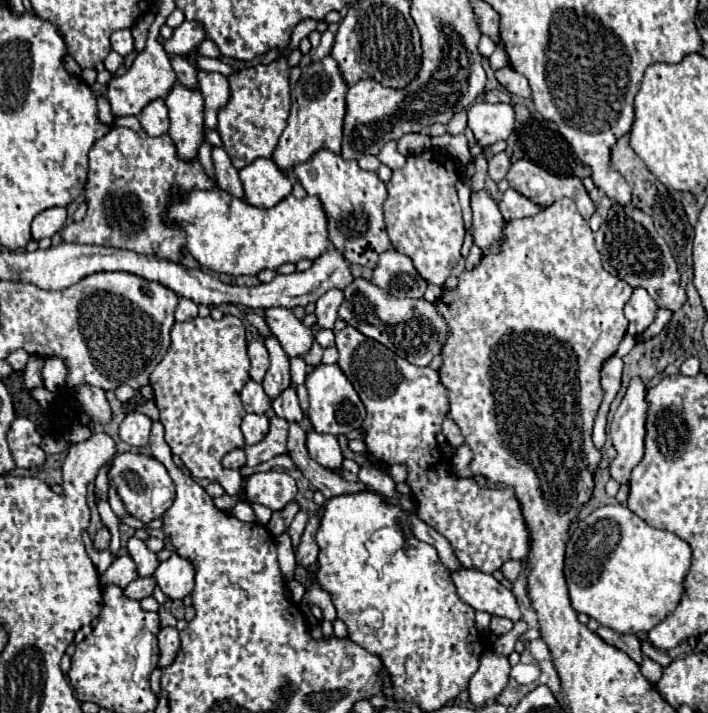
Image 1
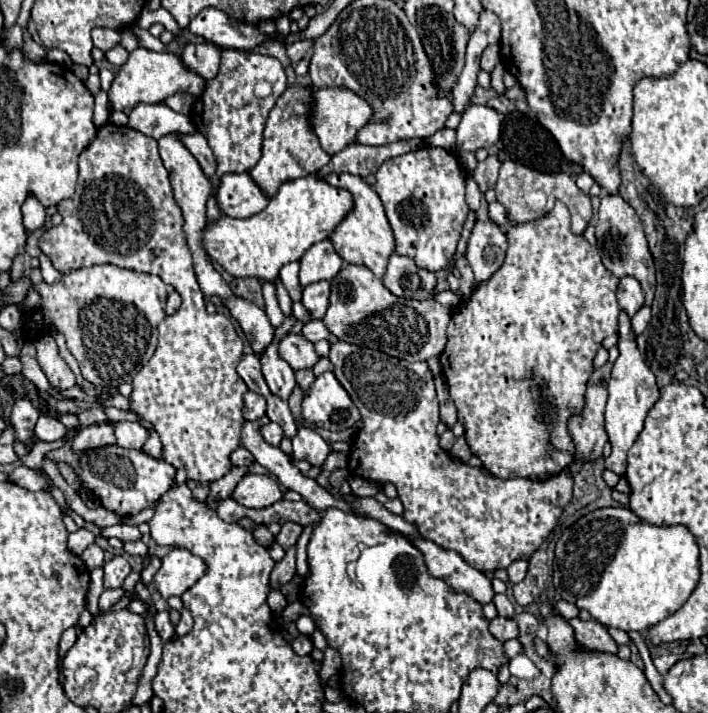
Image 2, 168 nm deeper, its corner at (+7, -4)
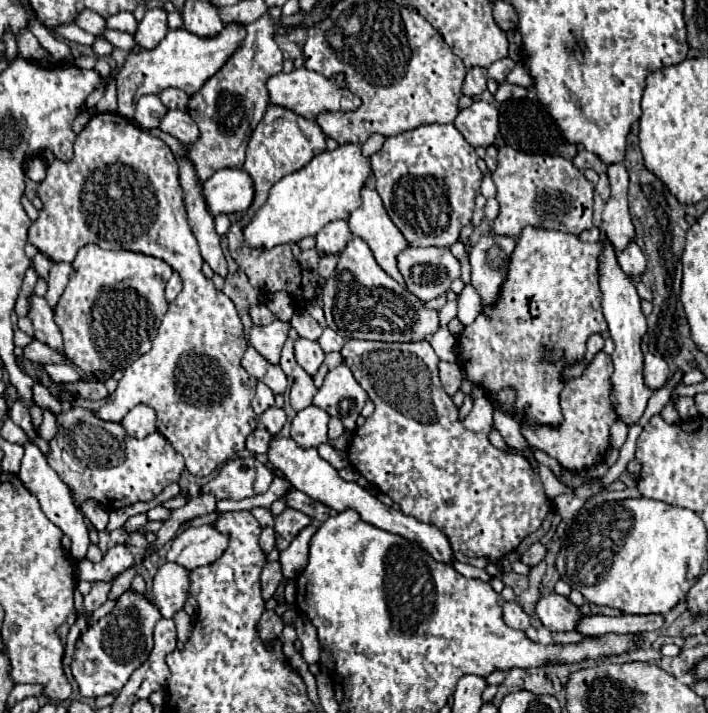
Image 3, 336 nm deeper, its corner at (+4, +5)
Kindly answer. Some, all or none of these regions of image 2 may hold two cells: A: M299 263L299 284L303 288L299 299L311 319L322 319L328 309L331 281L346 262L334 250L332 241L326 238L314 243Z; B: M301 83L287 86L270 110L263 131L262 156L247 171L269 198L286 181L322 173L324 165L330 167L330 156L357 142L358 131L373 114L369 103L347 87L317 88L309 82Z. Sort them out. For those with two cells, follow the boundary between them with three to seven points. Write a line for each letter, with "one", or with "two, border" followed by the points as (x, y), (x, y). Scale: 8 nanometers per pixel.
A: two, border (330, 282), (324, 279), (318, 280), (310, 282), (303, 288)
B: two, border (306, 84), (310, 93), (309, 128), (316, 135), (320, 146), (330, 155)

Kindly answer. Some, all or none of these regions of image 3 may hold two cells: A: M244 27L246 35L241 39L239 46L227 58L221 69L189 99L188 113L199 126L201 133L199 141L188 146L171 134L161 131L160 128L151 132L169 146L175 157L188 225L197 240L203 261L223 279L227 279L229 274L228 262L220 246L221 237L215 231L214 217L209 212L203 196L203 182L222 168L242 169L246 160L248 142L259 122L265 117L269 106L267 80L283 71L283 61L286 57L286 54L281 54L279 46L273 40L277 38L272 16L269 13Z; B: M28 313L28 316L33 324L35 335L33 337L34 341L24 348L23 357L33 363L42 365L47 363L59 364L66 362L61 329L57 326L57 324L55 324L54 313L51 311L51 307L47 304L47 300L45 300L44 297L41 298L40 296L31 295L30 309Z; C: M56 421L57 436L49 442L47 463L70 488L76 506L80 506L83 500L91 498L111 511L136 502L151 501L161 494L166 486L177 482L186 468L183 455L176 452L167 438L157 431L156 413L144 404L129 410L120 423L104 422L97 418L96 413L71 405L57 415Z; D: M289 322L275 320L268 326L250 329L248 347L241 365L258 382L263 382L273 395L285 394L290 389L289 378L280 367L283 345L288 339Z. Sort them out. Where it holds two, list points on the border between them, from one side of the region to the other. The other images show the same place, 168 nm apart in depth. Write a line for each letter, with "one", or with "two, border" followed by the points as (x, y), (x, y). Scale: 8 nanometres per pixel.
A: two, border (188, 146), (188, 156), (196, 169), (197, 176), (202, 182)
B: two, border (34, 339), (42, 341), (64, 358)
C: two, border (120, 423), (123, 430), (131, 437), (141, 438), (156, 431)
D: two, border (249, 343), (266, 361), (279, 365)

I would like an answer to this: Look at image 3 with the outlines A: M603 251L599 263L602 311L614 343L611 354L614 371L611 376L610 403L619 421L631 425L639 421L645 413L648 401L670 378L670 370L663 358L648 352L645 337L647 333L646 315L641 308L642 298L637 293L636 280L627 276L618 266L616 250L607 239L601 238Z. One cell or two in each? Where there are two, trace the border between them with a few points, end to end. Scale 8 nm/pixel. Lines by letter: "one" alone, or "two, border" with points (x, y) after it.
A: two, border (643, 342), (641, 345), (644, 356), (643, 378), (651, 388), (656, 390)

